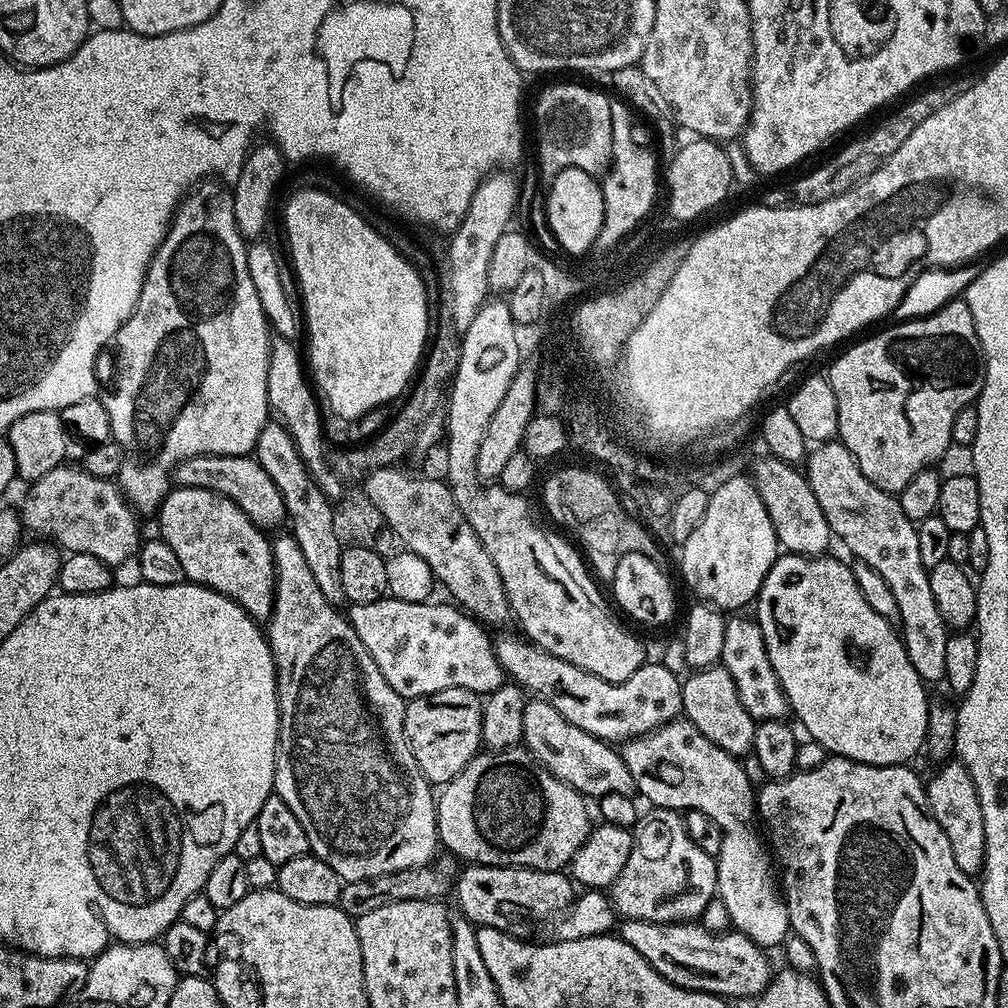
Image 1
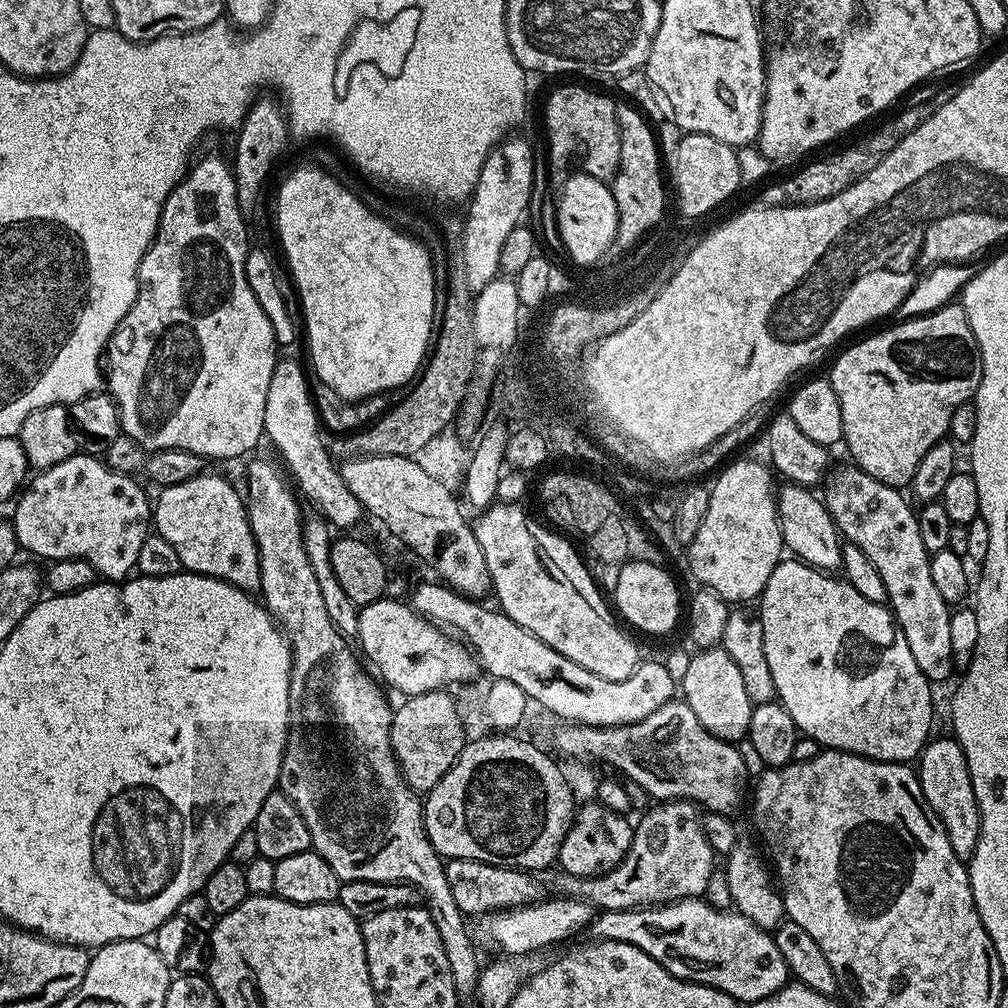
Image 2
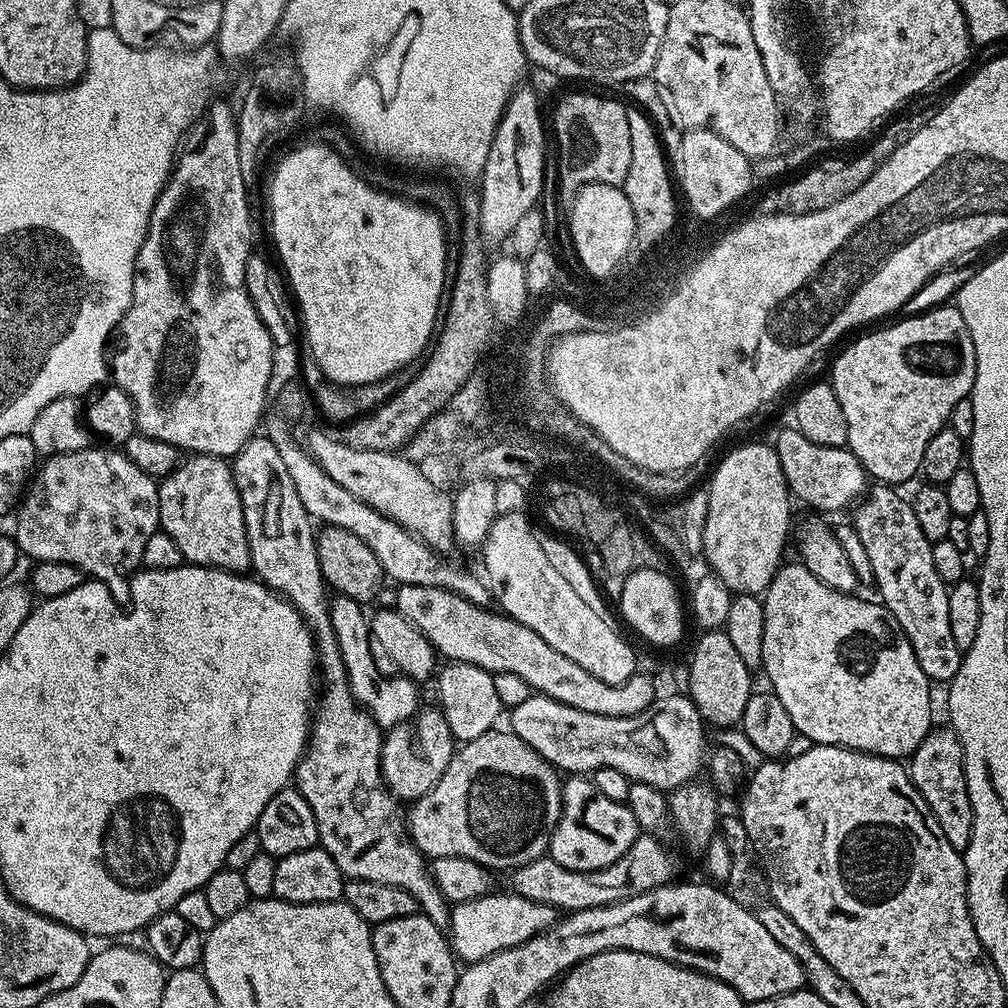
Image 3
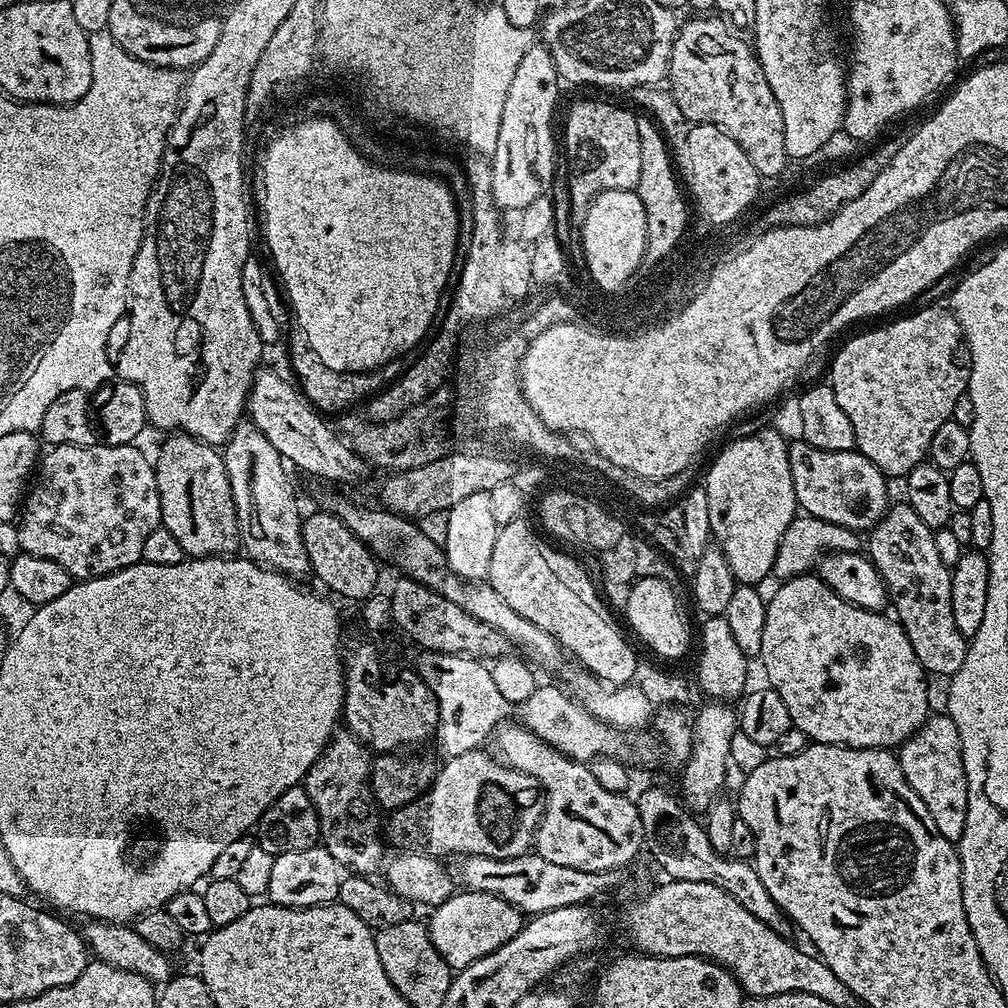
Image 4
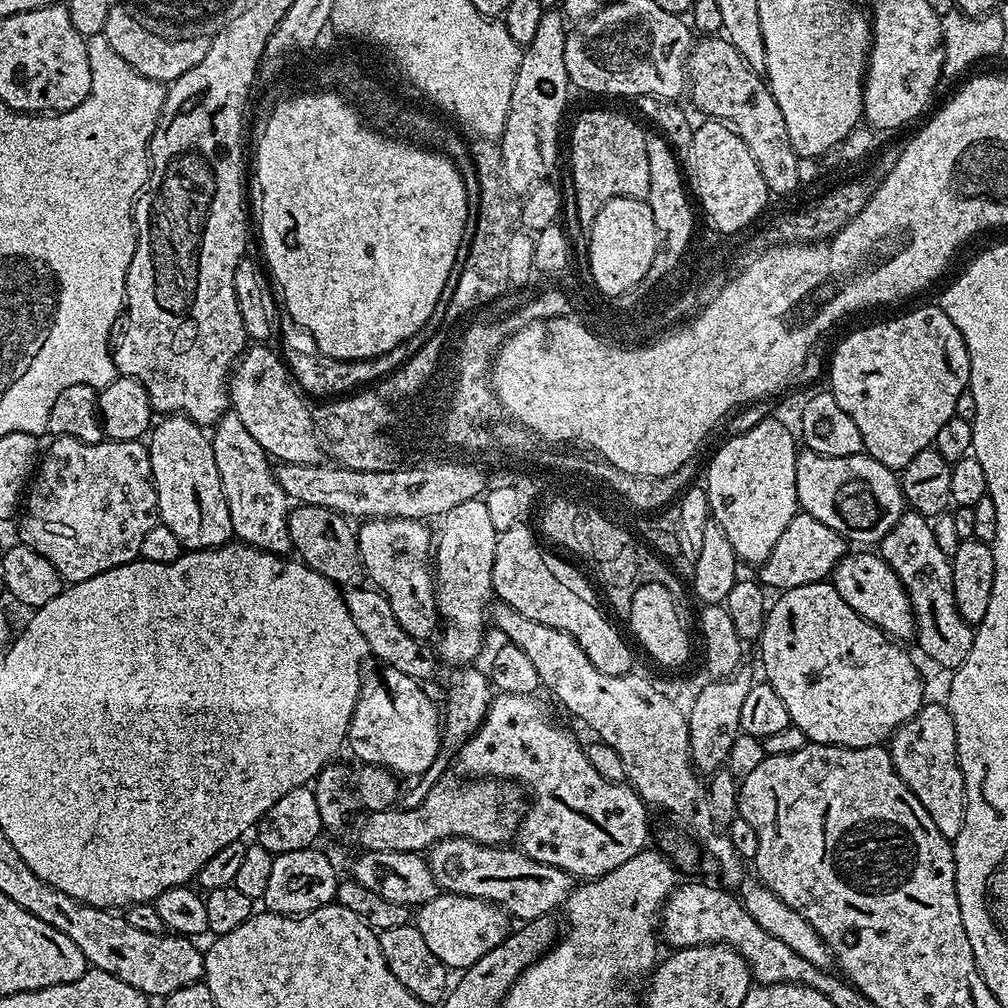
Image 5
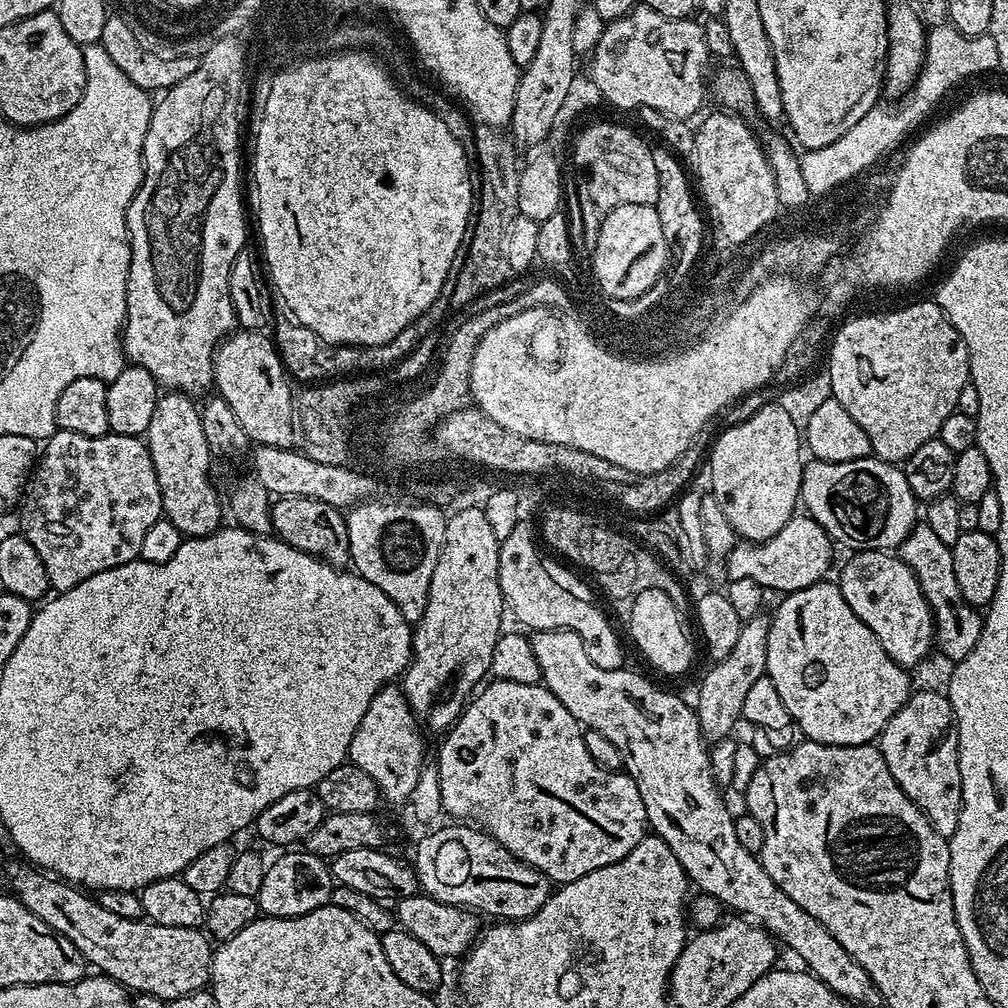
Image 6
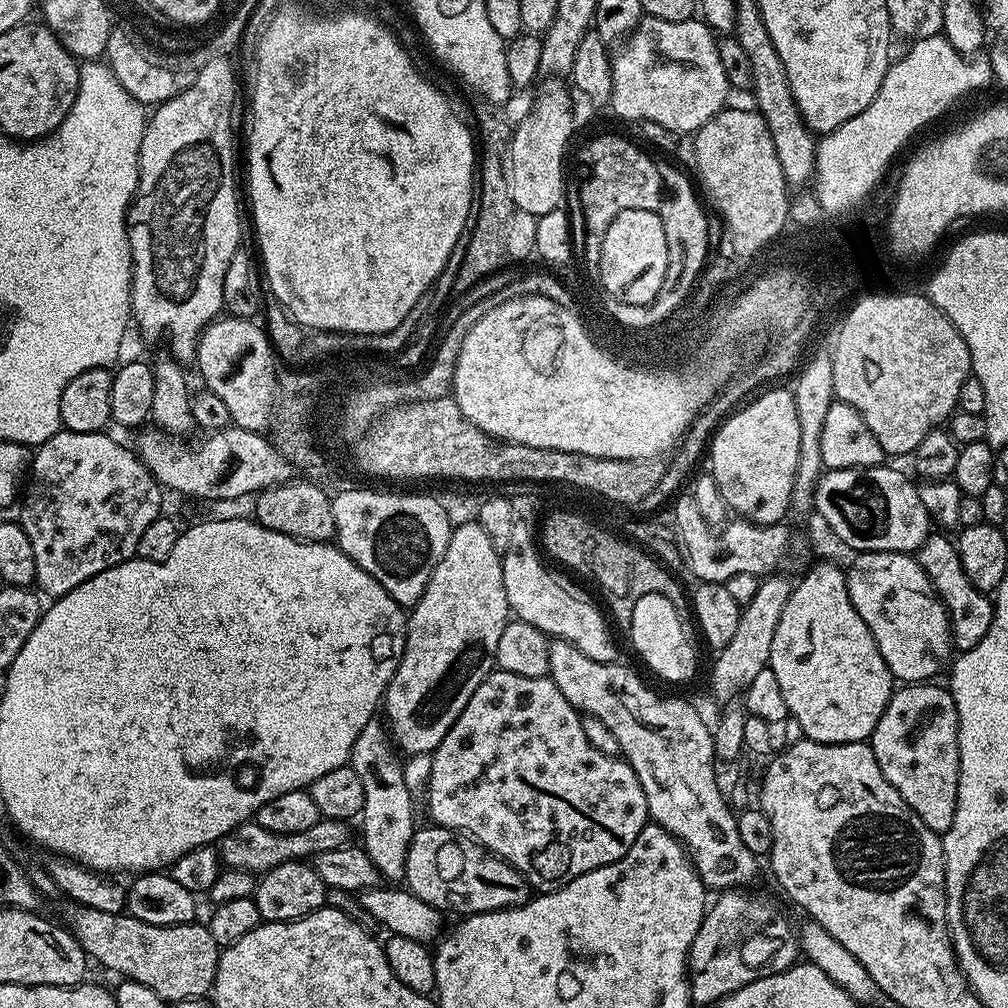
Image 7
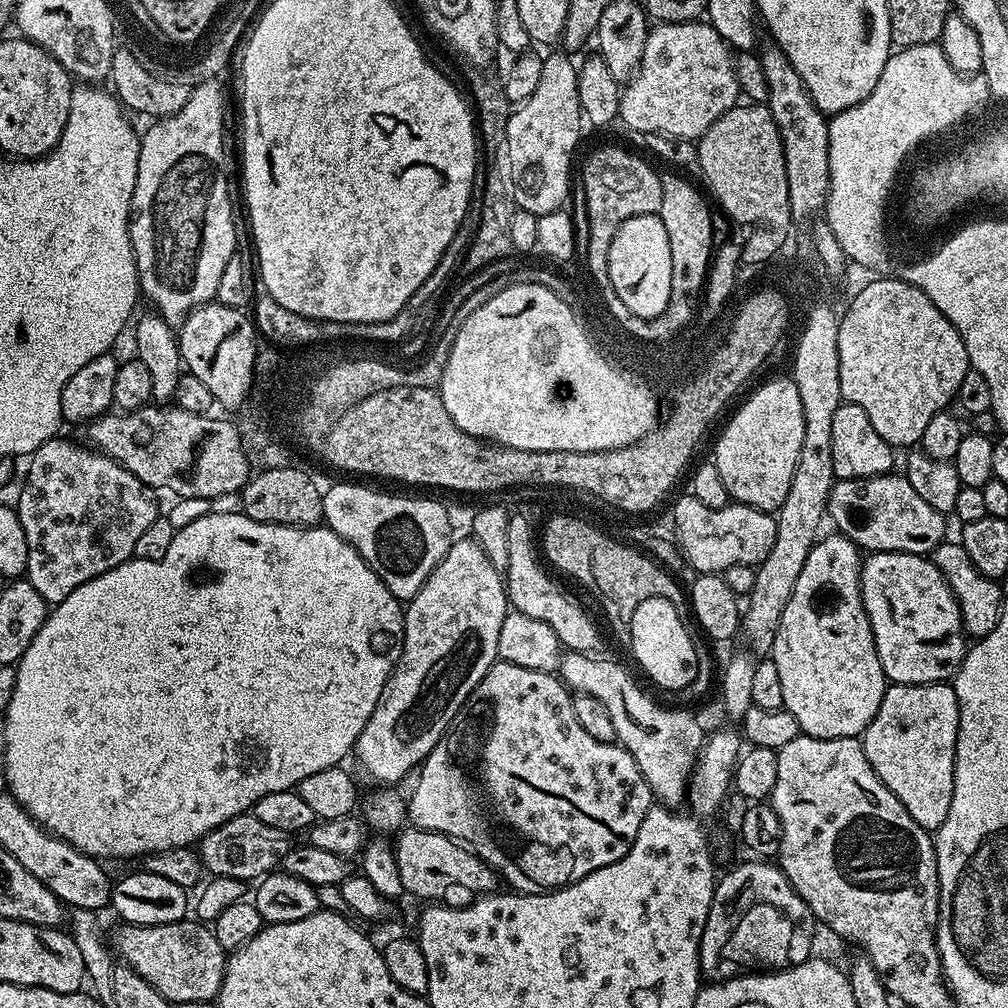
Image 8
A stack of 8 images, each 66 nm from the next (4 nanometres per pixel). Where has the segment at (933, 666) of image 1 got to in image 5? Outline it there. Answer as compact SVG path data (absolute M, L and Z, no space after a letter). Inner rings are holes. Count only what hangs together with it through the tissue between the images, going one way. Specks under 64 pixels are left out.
M905 510L898 518L891 530L882 538L878 545L878 554L898 574L906 594L910 598L912 613L916 619L915 643L920 643L920 648L937 664L940 668L954 670L970 654L972 645L973 625L967 624L958 614L958 602L954 602L954 578L952 577L952 562L950 557L942 554L942 549L938 547L938 542L934 542L934 530L929 517L923 516L921 512Z

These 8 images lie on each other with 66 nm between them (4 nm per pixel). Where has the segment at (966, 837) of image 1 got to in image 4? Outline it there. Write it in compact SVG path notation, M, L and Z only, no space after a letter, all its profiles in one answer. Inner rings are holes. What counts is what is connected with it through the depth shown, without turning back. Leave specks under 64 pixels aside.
M946 714L929 715L921 728L899 745L898 759L906 782L910 782L914 794L926 802L926 810L930 810L930 818L934 818L934 826L938 826L942 838L959 842L962 830L966 830L968 783L962 762L958 726L954 726Z

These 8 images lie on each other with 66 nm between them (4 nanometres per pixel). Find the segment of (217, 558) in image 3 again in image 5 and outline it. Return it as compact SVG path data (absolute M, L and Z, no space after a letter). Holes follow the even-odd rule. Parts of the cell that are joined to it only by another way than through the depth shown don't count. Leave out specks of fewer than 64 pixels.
M168 414L161 420L164 421L161 424L159 421L151 429L150 439L146 444L154 490L158 494L159 523L178 534L181 549L221 548L233 539L232 523L230 506L226 506L226 494L222 490L222 478L218 474L218 466L214 466L214 450L209 433L183 414Z

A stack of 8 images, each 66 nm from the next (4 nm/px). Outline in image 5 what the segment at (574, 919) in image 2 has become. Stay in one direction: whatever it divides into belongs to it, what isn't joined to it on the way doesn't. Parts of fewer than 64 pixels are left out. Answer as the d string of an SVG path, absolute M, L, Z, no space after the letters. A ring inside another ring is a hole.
M445 892L437 893L430 902L419 905L414 914L414 923L434 956L457 972L465 971L490 950L499 948L510 934L510 918L496 904L473 896Z

